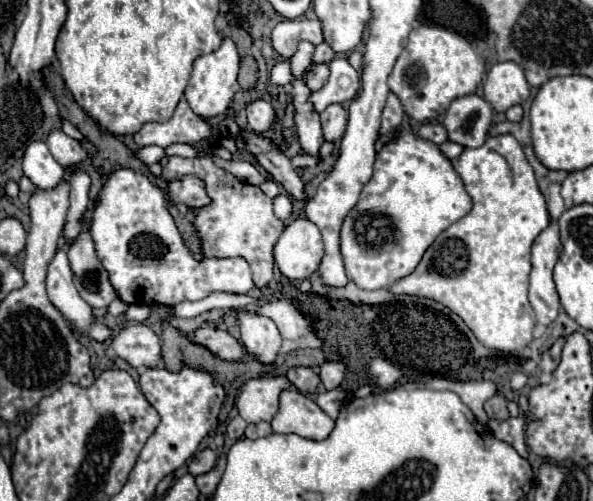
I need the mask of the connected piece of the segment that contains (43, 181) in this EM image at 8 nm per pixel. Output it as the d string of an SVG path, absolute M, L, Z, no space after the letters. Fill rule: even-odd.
M33 142L23 156L23 172L39 190L53 190L63 180L63 168L55 162L45 142Z

